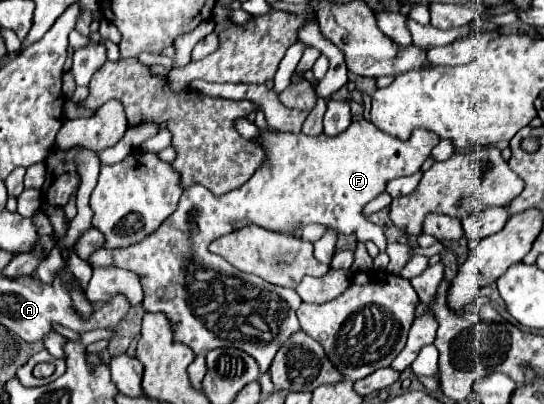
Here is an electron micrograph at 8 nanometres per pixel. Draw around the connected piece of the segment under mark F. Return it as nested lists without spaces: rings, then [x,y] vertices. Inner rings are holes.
[[[371,121],[351,123],[349,129],[337,137],[309,137],[303,133],[269,131],[261,131],[261,135],[263,141],[259,143],[267,151],[267,161],[249,179],[249,183],[221,197],[215,197],[203,185],[193,185],[191,189],[183,191],[177,211],[155,233],[145,237],[141,243],[125,249],[99,249],[87,259],[87,263],[91,265],[91,269],[119,267],[137,273],[143,287],[143,309],[147,313],[165,313],[165,317],[171,323],[171,329],[175,331],[173,341],[187,345],[195,355],[207,353],[217,347],[235,347],[251,355],[257,361],[259,371],[267,373],[275,353],[279,351],[279,345],[283,345],[287,337],[299,331],[299,321],[295,313],[301,305],[301,299],[293,289],[277,287],[263,281],[257,275],[241,273],[223,257],[209,253],[209,243],[215,237],[229,233],[231,221],[249,219],[259,227],[275,231],[285,231],[289,227],[301,229],[307,223],[323,223],[335,227],[339,233],[353,233],[359,241],[373,241],[379,247],[379,251],[385,251],[387,241],[383,229],[369,223],[369,219],[363,217],[361,211],[369,201],[373,201],[377,195],[385,191],[391,179],[417,173],[423,161],[429,157],[431,149],[439,143],[439,137],[425,129],[413,129],[409,141],[399,141],[379,131]]]

